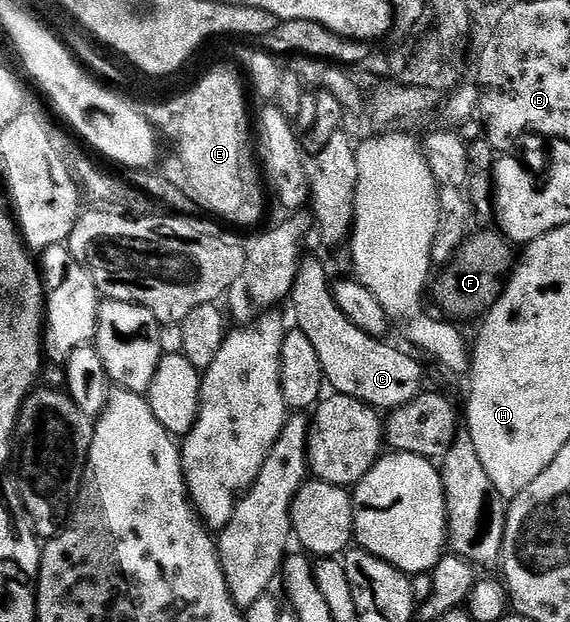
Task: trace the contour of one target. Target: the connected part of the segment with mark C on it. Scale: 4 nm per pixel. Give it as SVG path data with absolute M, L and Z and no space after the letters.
M306 257L298 264L288 307L294 310L293 326L302 331L316 349L322 378L331 392L359 399L375 409L402 407L423 394L422 367L408 352L386 343L390 341L385 338L377 339L364 333L364 329L352 325L352 321L340 313L334 300L332 279L326 276L326 267L320 260Z

